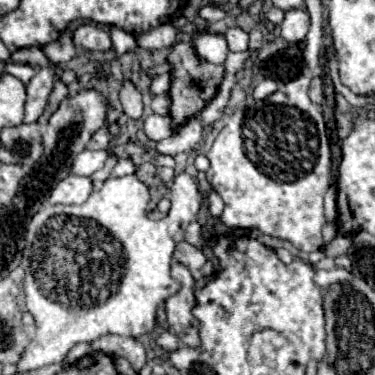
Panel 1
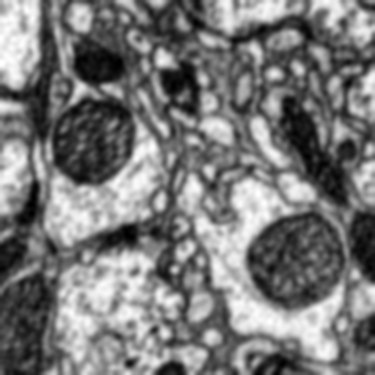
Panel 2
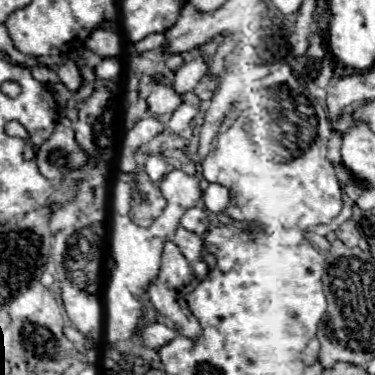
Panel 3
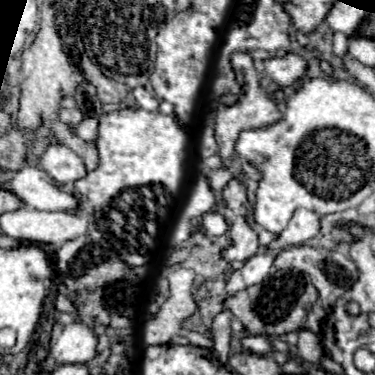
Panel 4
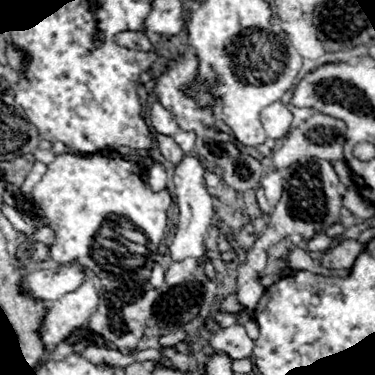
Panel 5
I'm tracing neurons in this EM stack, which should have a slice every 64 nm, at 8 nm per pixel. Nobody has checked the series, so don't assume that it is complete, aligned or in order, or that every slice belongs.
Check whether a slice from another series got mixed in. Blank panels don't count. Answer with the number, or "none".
none

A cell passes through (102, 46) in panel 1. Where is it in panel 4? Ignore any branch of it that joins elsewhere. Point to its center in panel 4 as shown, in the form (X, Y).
(260, 368)

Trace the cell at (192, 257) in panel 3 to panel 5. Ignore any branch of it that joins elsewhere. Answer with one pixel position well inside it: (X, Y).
(164, 123)

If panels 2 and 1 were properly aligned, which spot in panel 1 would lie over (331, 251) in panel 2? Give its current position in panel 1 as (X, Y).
(43, 251)

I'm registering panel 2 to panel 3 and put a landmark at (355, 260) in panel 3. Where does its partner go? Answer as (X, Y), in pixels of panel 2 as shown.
(27, 279)

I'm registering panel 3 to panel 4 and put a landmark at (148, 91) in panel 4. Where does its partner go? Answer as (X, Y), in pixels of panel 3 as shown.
(317, 246)

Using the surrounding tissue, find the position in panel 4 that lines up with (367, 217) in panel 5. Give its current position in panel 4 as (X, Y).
(306, 359)

